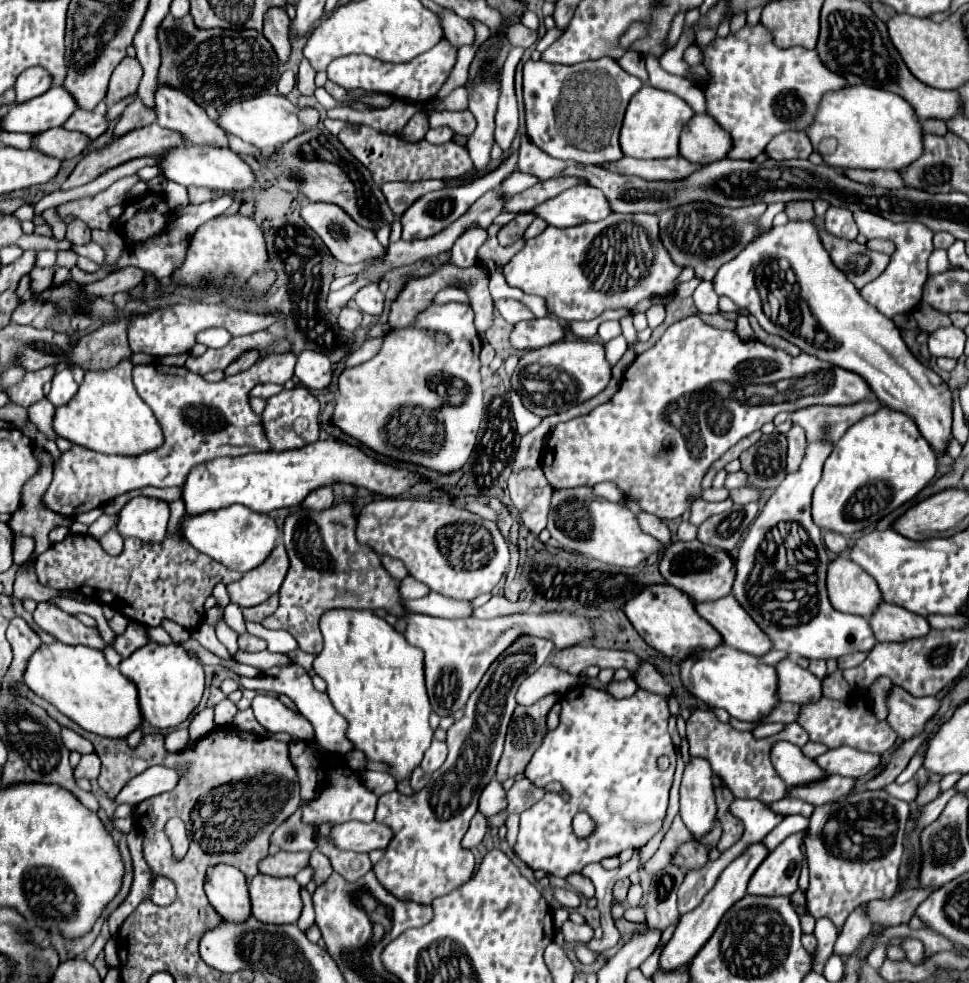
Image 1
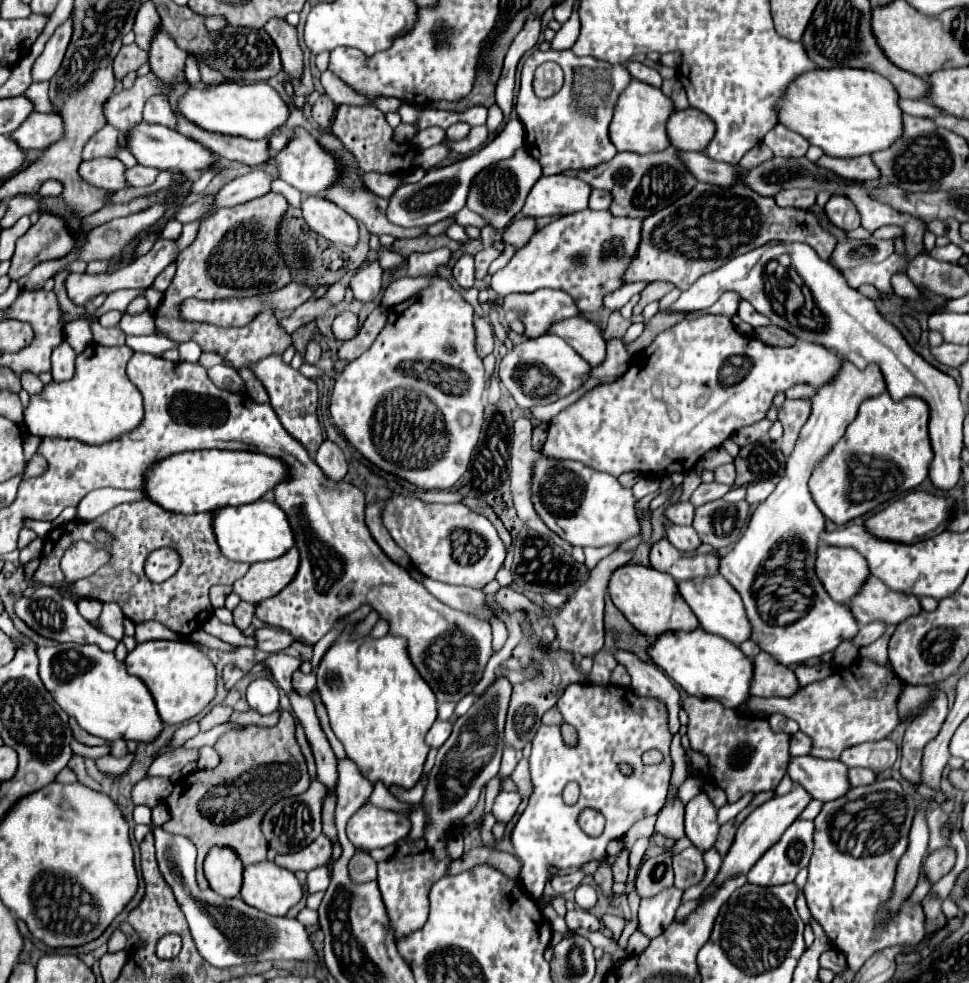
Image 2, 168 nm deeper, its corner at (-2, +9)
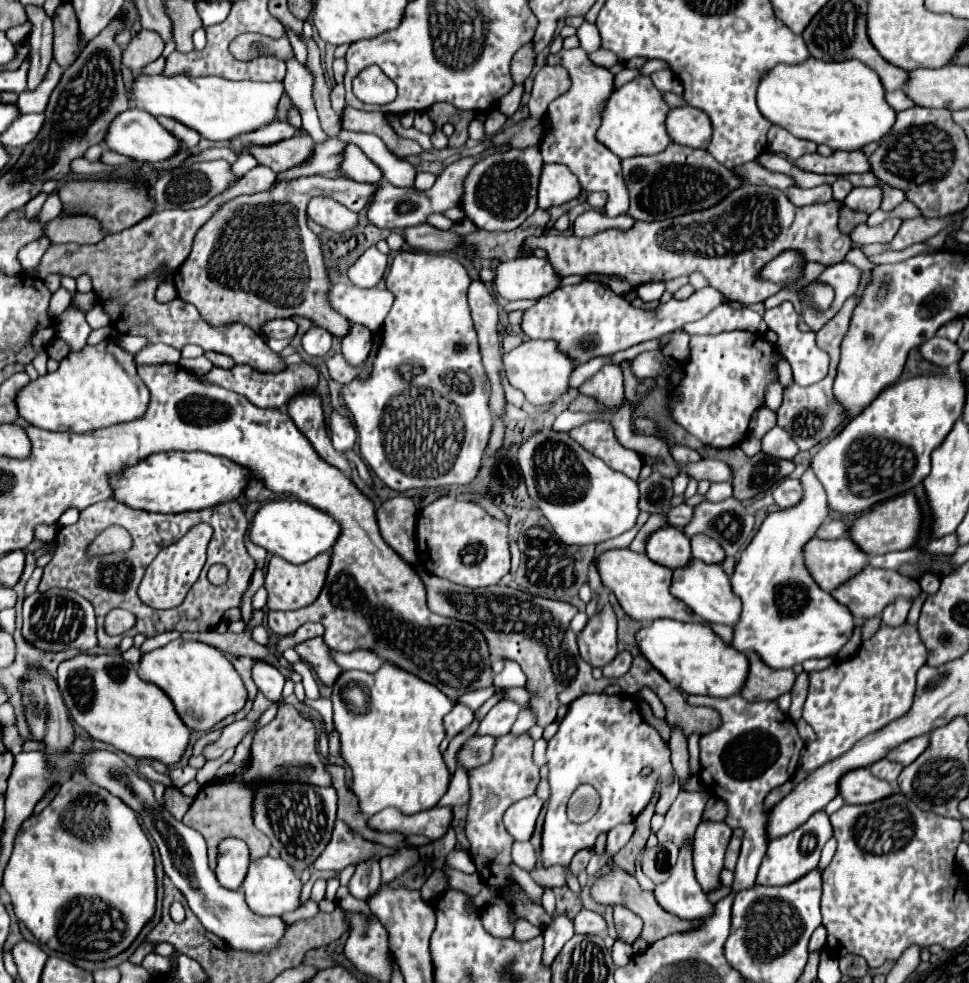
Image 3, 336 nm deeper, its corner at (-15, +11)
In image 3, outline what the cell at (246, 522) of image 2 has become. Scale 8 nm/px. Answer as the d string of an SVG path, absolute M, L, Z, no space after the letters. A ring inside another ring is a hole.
M296 499L264 503L254 513L250 527L248 527L248 537L254 545L260 545L268 553L278 555L296 565L310 561L312 557L316 557L322 551L330 551L338 533L340 533L340 527L336 525L336 521L330 515L322 513L320 509L314 509L308 503L296 501Z

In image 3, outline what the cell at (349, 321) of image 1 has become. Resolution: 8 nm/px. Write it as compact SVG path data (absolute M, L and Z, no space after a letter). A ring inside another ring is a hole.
M352 323L342 339L342 355L350 365L360 365L372 349L372 331L360 323Z

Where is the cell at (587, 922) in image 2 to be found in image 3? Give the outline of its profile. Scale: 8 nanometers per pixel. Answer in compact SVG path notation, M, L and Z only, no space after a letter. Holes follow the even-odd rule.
M582 909L574 919L574 931L584 935L604 935L606 927L606 919L600 913L588 909Z

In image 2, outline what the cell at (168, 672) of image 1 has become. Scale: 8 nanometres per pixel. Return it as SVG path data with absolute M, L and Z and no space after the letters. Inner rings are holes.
M185 641L139 643L125 659L129 675L139 677L151 691L163 723L179 725L197 717L217 693L217 671L209 657Z

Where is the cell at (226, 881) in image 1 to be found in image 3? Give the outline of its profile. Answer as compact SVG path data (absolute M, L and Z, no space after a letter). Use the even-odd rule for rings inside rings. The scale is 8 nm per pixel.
M224 839L218 847L218 867L216 867L216 877L222 887L226 889L240 889L248 865L250 865L250 853L248 845L240 839Z

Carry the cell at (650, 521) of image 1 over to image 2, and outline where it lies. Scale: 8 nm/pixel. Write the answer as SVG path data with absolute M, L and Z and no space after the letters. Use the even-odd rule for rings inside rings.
M671 525L667 529L667 539L679 549L679 551L695 551L701 545L701 539L693 527L679 527Z

